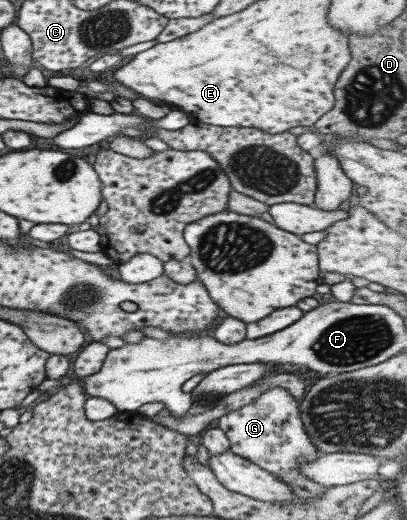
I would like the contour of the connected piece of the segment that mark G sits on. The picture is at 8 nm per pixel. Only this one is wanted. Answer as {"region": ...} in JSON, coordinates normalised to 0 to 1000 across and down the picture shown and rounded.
{"region":[[[666,744],[622,775],[538,802],[528,817],[543,823],[565,848],[565,865],[612,888],[681,913],[722,942],[727,960],[774,960],[801,948],[799,937],[740,915],[737,896],[784,881],[789,869],[764,852],[749,829],[735,787],[737,767],[720,767],[695,744]]]}

